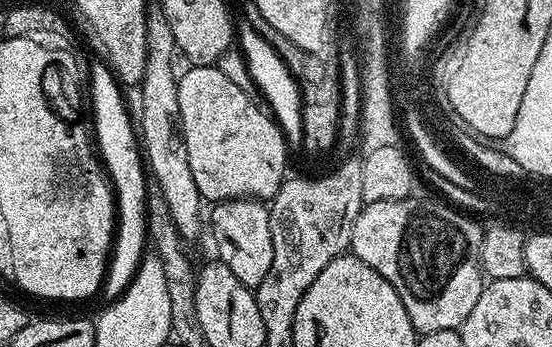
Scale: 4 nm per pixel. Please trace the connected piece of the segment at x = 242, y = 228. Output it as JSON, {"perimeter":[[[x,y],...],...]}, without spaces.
{"perimeter":[[[222,199],[213,211],[213,243],[217,246],[216,258],[243,285],[255,289],[263,285],[263,277],[271,270],[271,257],[275,254],[275,245],[271,241],[271,221],[269,207],[256,199]]]}

